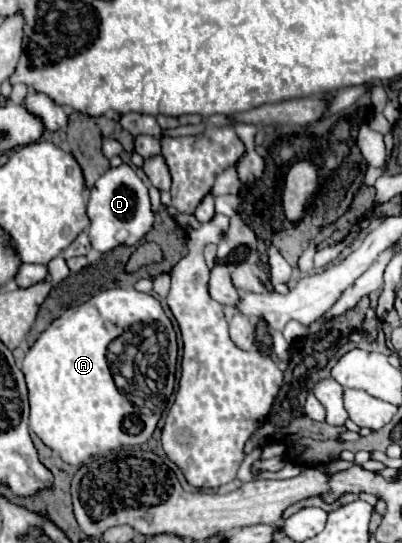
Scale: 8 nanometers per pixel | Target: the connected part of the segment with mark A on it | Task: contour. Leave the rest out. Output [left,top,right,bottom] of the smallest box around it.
[22,288,172,466]

